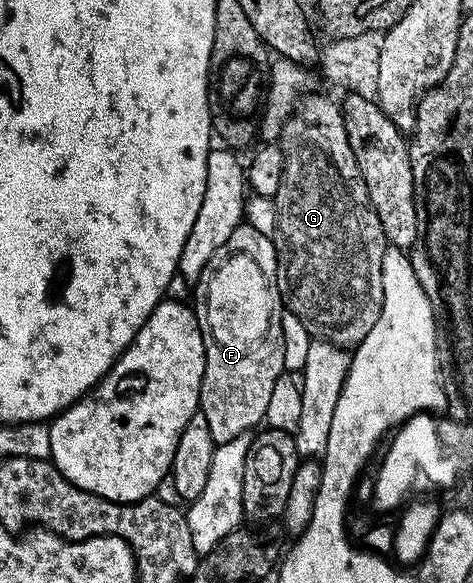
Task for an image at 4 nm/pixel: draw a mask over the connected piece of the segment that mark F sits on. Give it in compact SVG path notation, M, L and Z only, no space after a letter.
M243 222L231 234L231 238L227 238L227 242L223 242L223 246L219 246L219 250L215 250L215 254L211 254L207 266L203 266L203 274L199 274L199 278L192 285L193 300L191 299L191 307L194 314L197 315L197 321L203 334L203 346L205 347L205 369L203 370L203 382L201 383L201 403L199 410L203 414L203 418L207 418L207 426L211 426L211 438L214 445L227 443L244 432L253 432L258 427L256 424L260 425L264 421L275 382L286 371L285 328L281 325L283 305L281 303L281 291L277 289L278 275L277 245L274 237L267 234L259 234L259 230L255 230L251 225Z

